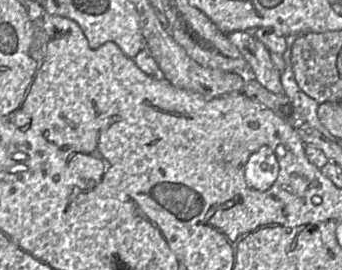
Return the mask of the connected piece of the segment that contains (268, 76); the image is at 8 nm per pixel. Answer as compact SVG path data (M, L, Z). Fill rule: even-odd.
M234 31L226 35L246 59L249 74L268 91L284 94L281 72L274 66L268 48L256 38L253 31Z

